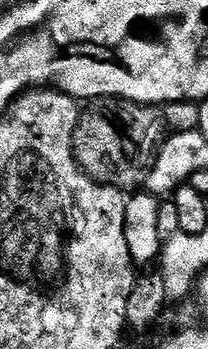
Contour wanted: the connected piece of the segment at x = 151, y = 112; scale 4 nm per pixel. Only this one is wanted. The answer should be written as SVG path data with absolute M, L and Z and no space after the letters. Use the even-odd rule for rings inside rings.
M95 98L83 109L75 151L97 179L113 182L124 190L142 188L155 175L168 135L164 109L156 101Z

